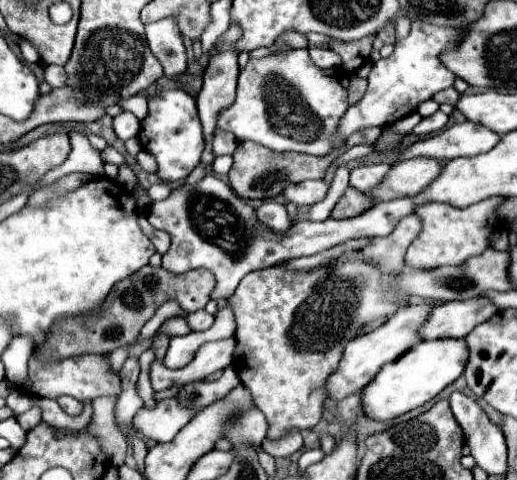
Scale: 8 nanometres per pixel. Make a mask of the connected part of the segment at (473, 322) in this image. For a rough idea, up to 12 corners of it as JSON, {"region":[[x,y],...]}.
{"region":[[485,296],[433,308],[425,340],[465,338],[497,306]]}

